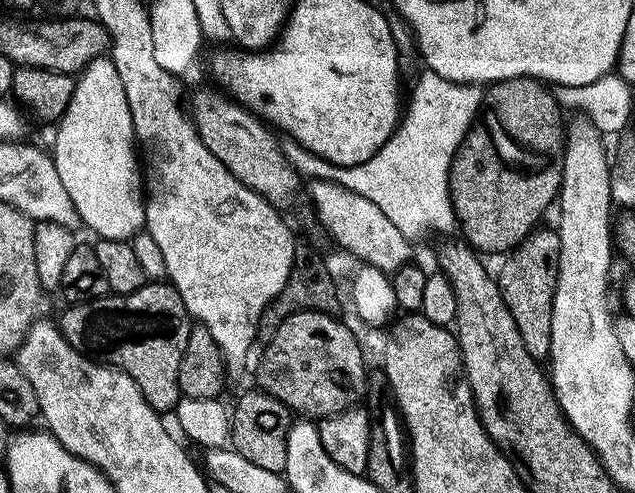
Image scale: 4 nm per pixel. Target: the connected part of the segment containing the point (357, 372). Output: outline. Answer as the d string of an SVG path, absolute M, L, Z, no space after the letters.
M293 312L284 317L273 332L265 353L261 356L261 365L257 368L256 387L271 394L290 413L301 418L324 418L334 416L343 410L360 405L367 387L365 376L365 356L361 353L361 344L357 336L336 315L328 312Z

